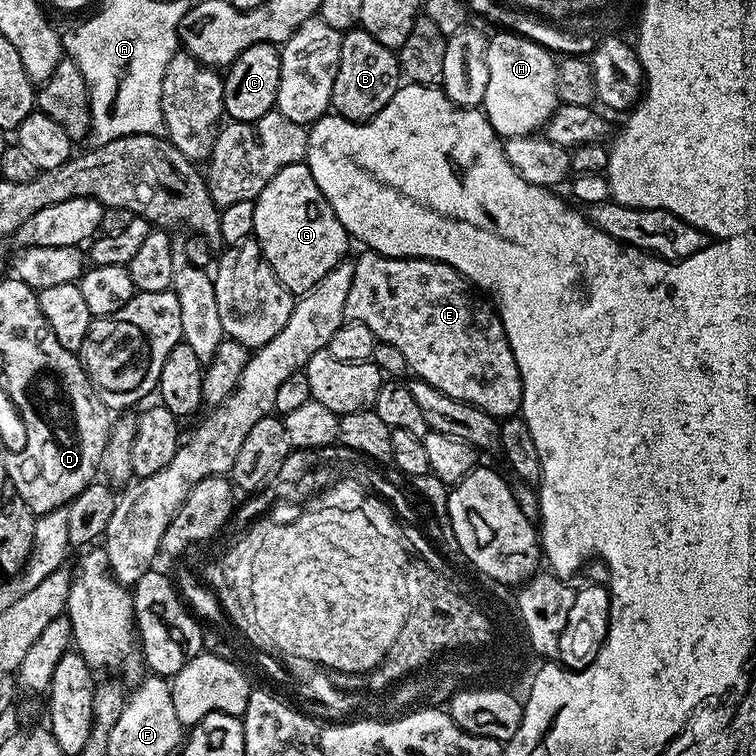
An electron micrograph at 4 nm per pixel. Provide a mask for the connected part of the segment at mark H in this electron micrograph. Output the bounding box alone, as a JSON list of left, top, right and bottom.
[482,31,560,138]

